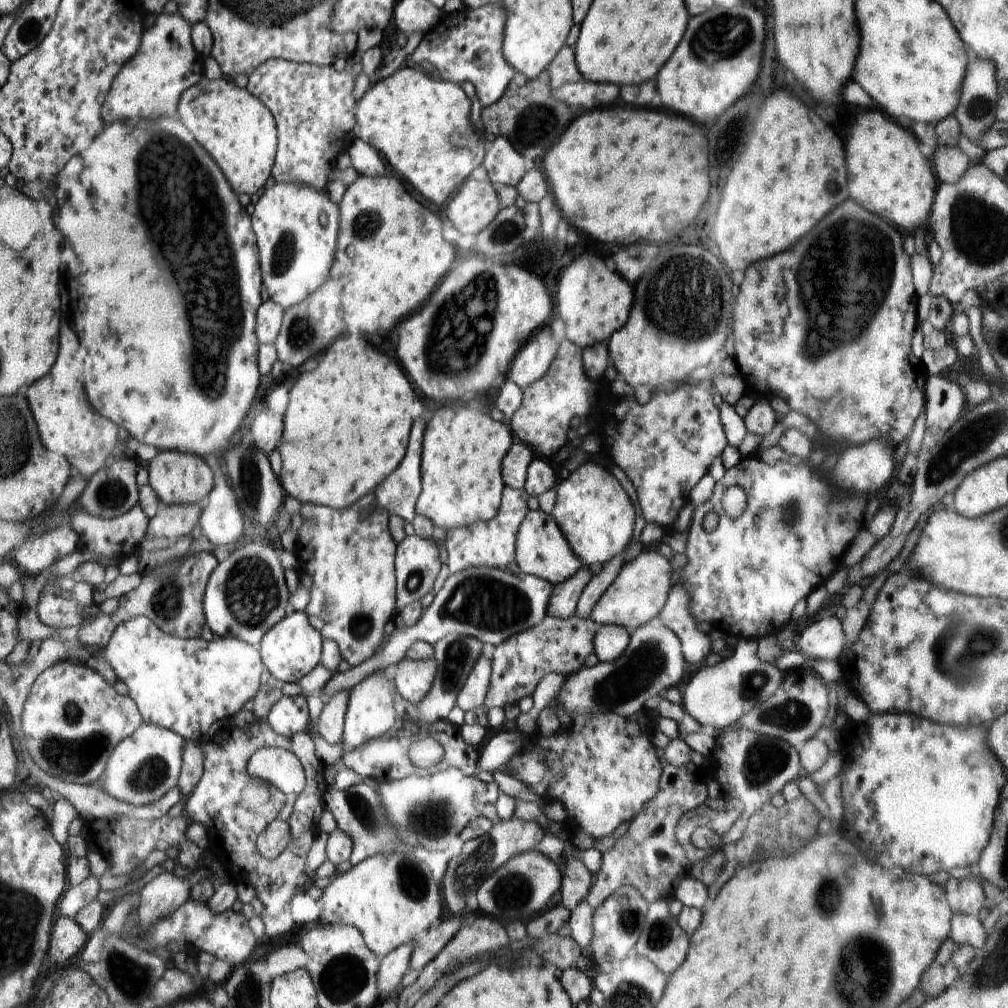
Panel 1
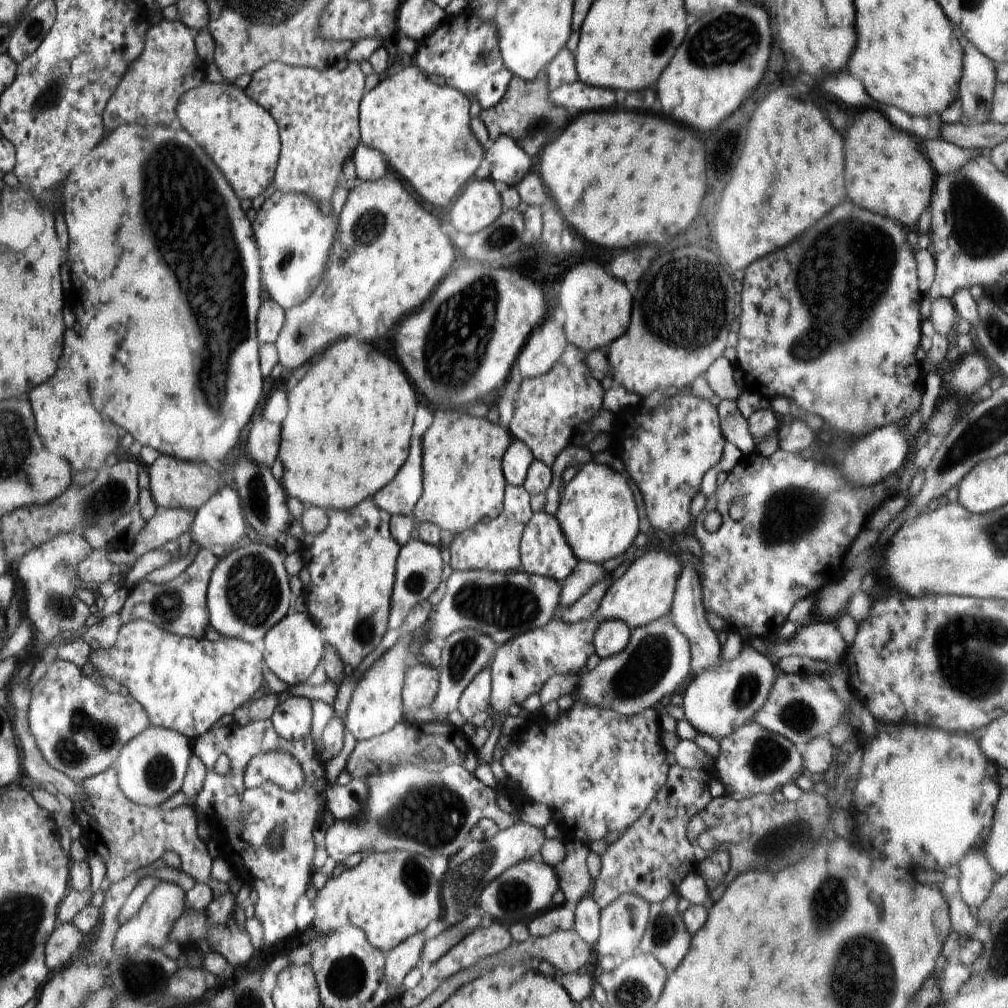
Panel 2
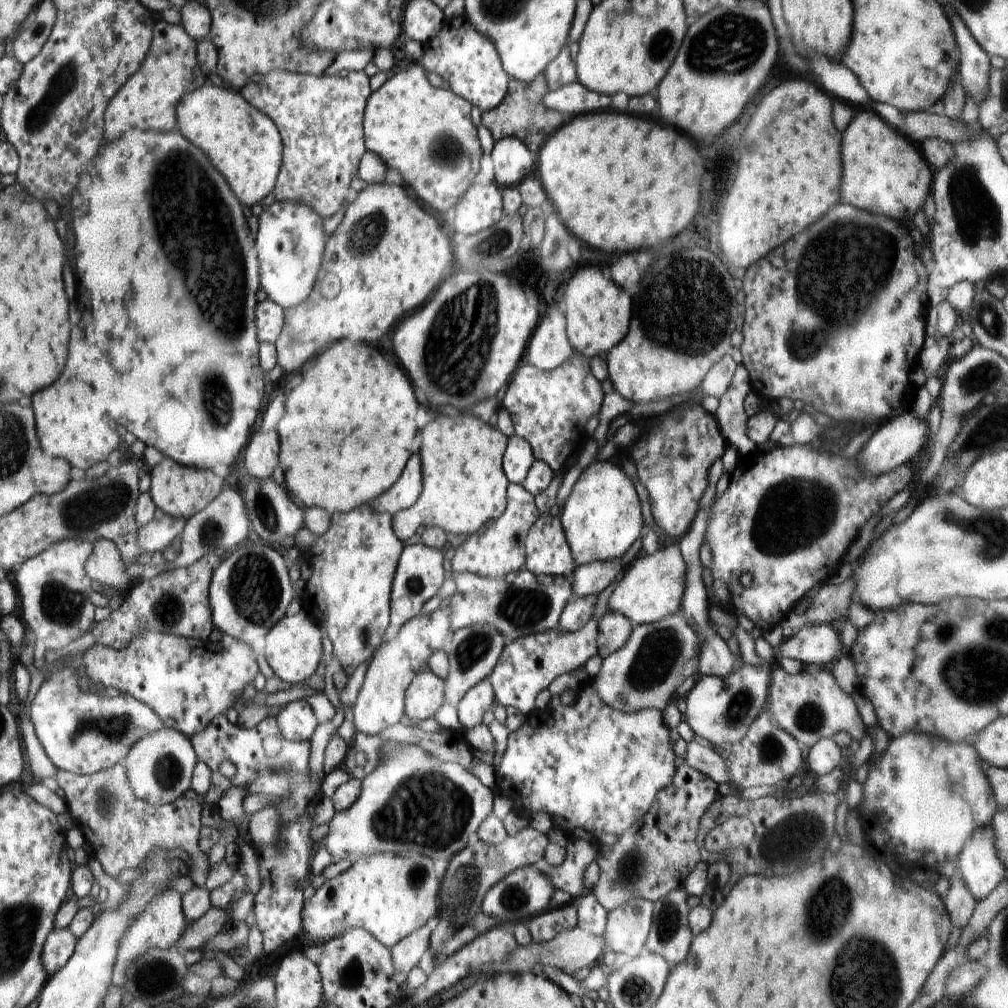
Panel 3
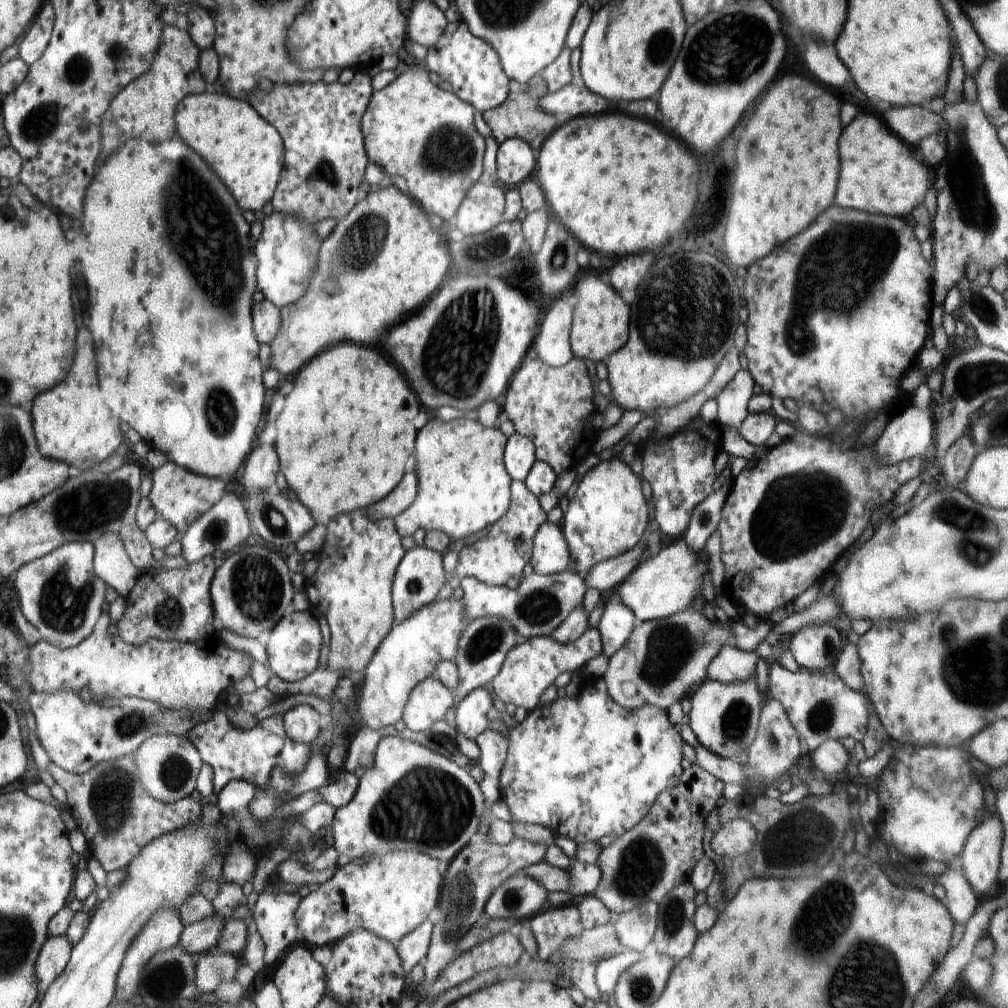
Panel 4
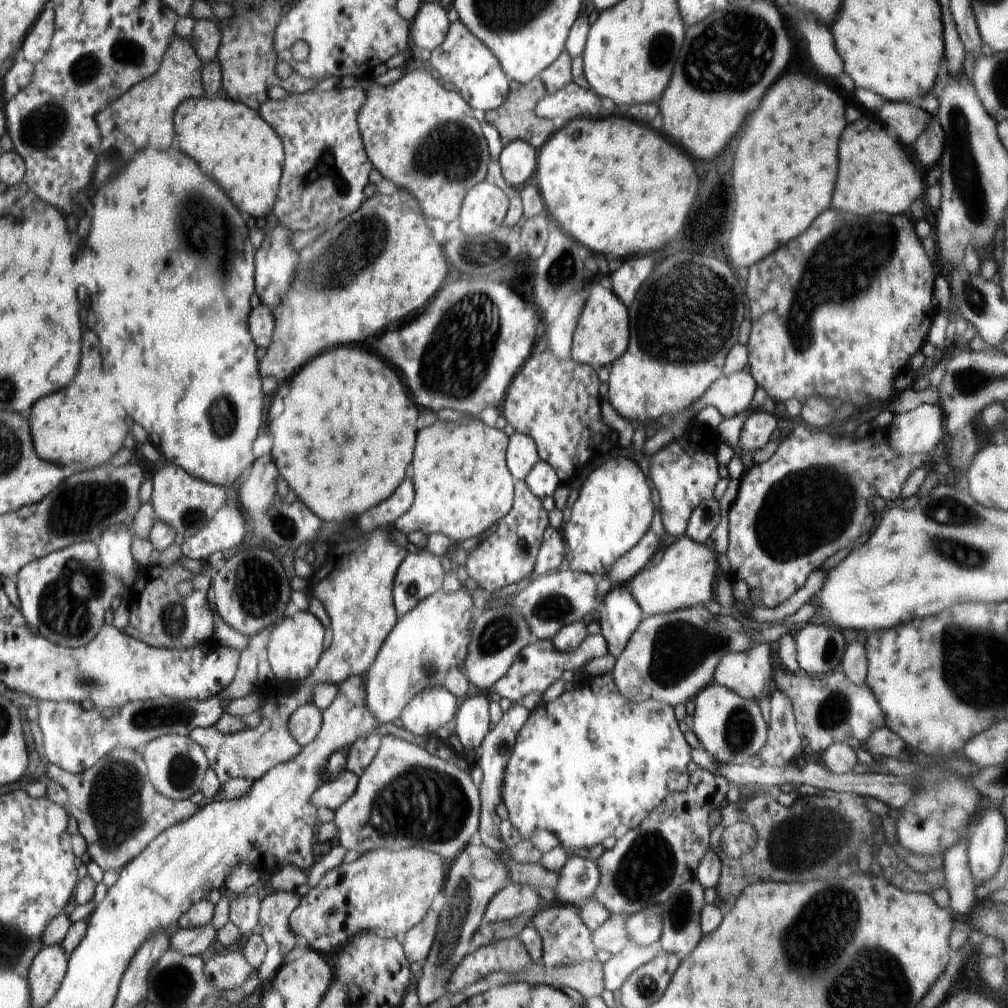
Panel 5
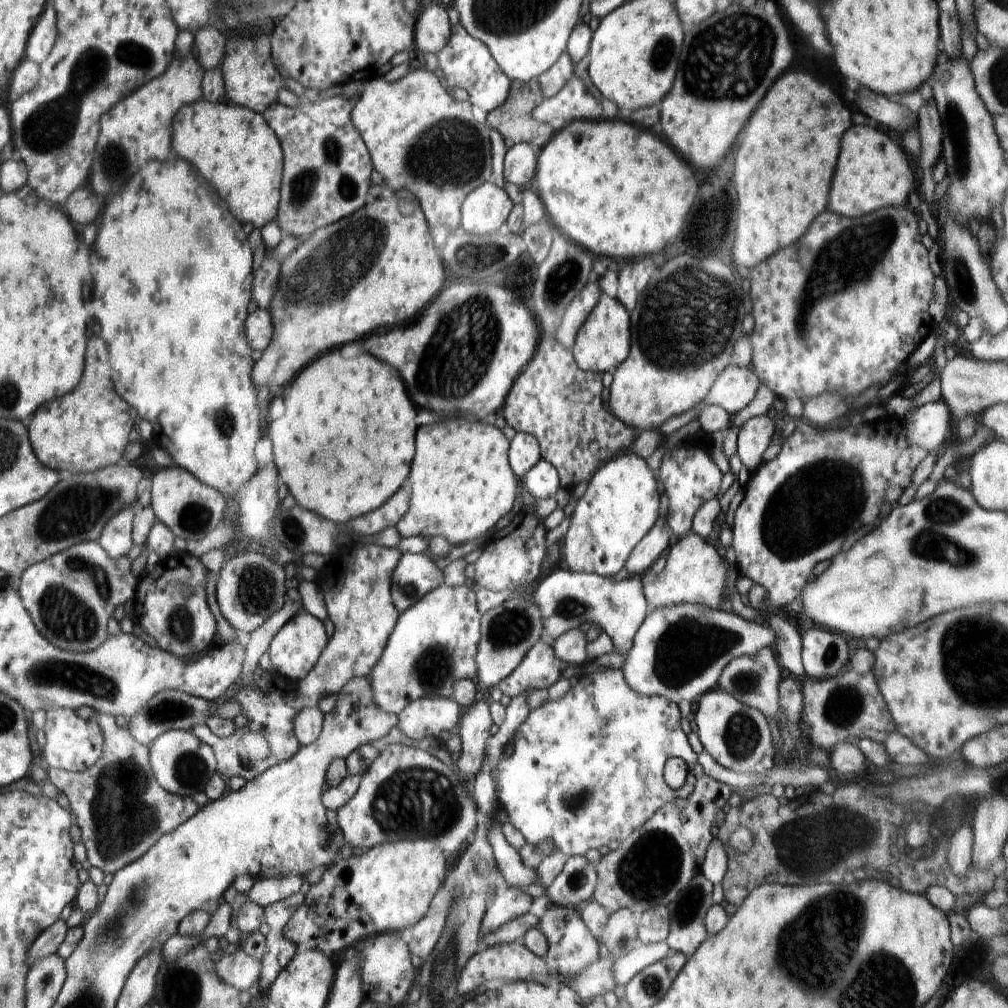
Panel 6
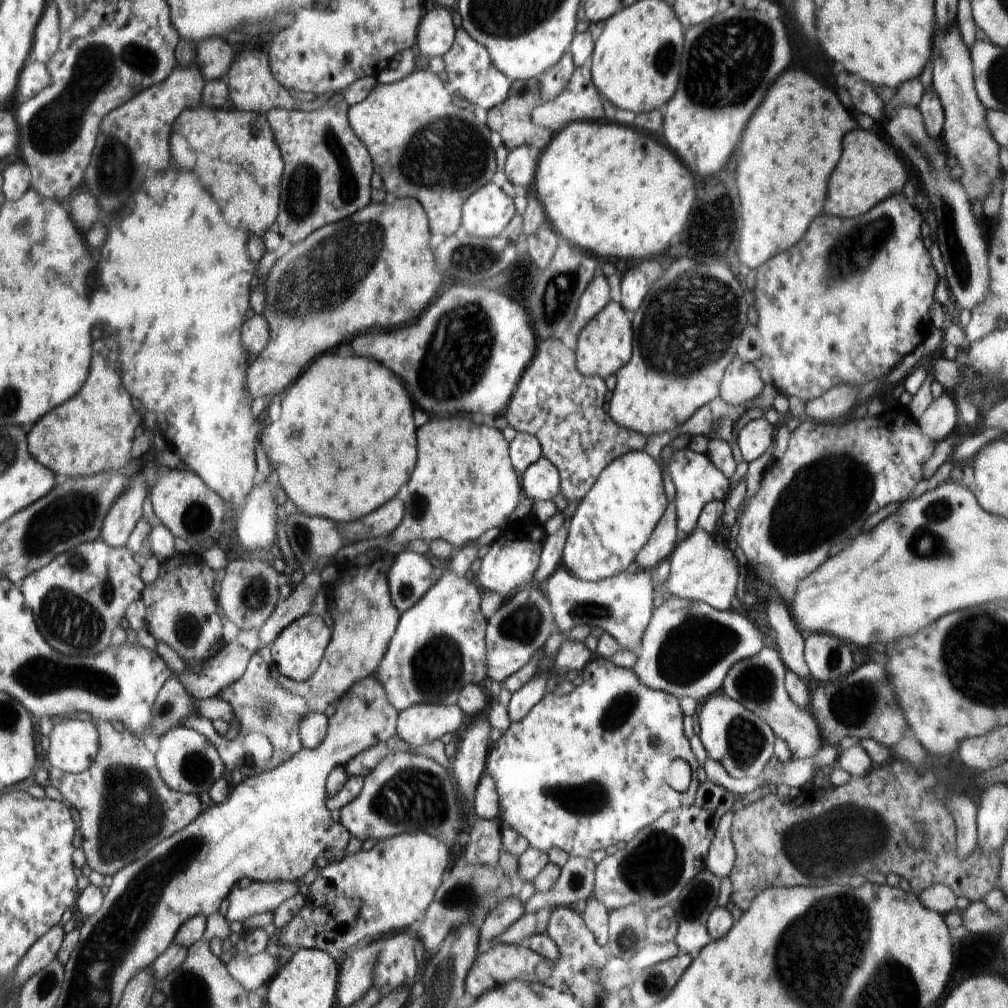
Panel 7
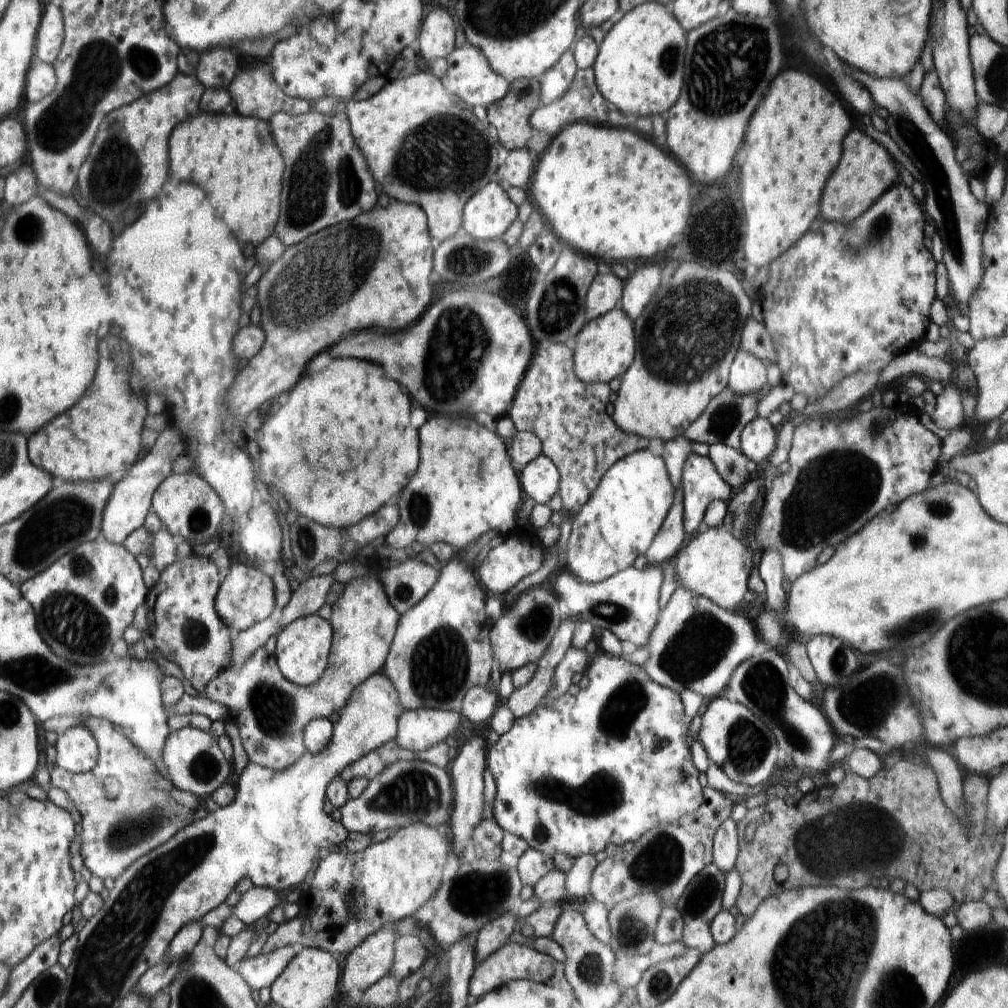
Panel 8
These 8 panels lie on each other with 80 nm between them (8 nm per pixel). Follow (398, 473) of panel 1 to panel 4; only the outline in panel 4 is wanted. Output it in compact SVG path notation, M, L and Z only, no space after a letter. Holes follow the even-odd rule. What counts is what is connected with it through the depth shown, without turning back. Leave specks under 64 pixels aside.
M410 458L410 466L406 466L406 482L393 490L388 497L366 508L369 519L378 522L383 518L396 518L404 513L413 504L418 496L418 479L416 474L416 462Z

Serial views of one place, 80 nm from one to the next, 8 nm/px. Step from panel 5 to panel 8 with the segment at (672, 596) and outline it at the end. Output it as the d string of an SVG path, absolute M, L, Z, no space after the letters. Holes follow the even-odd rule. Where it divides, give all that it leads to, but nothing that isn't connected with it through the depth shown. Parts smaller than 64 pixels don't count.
M722 523L720 527L702 527L695 538L681 548L672 562L680 587L692 589L726 610L735 610L749 590L747 580L754 570L754 549L744 546L744 534L734 534Z

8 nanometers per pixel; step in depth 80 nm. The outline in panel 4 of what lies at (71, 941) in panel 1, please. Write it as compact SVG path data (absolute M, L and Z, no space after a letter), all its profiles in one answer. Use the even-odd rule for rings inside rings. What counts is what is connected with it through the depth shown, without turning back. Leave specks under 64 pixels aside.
M66 935L49 937L46 941L36 962L37 989L40 995L46 993L53 982L65 972L73 945Z

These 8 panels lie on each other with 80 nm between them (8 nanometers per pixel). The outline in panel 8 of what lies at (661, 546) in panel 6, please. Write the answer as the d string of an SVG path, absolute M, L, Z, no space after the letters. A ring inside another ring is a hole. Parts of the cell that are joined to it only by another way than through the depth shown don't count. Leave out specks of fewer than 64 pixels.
M682 483L675 488L674 502L658 531L652 544L645 552L648 565L660 565L661 562L676 557L685 542L684 507Z

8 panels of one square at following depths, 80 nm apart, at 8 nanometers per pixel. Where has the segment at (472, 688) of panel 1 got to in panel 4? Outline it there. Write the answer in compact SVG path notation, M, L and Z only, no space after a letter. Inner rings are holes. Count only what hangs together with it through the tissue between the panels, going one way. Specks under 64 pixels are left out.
M480 687L463 696L455 706L455 727L457 736L469 746L475 738L488 729L486 713L493 705L494 696L489 688Z

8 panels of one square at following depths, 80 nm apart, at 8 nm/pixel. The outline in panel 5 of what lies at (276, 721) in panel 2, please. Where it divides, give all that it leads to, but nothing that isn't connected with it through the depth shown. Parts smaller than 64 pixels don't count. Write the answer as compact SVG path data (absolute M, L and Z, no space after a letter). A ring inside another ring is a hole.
M314 701L300 705L289 716L289 734L303 747L316 740L317 734L321 732L324 724L324 715Z

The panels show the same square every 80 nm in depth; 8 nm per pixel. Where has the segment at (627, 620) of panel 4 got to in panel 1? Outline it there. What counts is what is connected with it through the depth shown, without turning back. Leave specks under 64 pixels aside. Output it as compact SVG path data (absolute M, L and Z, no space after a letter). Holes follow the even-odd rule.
M602 625L595 634L594 654L602 662L613 661L626 650L630 633L620 625Z

